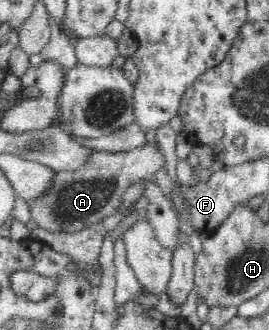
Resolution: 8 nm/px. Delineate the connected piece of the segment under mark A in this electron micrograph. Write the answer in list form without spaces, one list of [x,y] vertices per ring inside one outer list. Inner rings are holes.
[[[147,142],[127,152],[112,153],[95,149],[79,170],[55,171],[49,190],[39,198],[27,202],[30,218],[39,228],[53,233],[72,233],[97,224],[117,211],[122,203],[121,196],[128,186],[143,179],[153,180],[155,172],[164,166],[165,156],[153,143]]]

